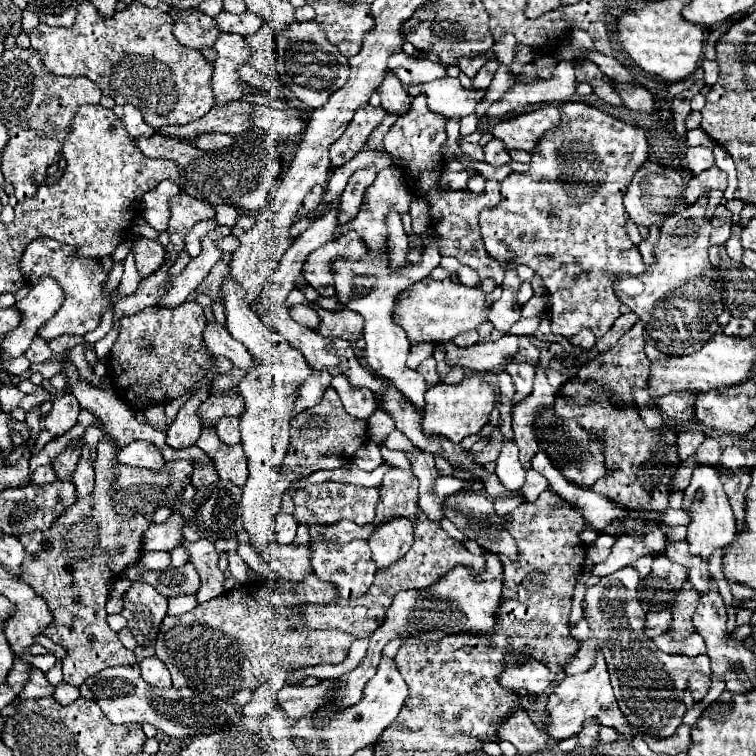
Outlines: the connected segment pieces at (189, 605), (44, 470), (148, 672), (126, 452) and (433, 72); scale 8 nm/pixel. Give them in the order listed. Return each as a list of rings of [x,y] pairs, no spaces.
[[[174,596],[168,598],[168,614],[182,614],[196,608],[196,596]]]
[[[38,466],[30,480],[32,480],[32,484],[50,484],[56,480],[56,474],[54,474],[52,466]]]
[[[146,656],[142,662],[140,662],[140,672],[142,672],[142,678],[156,686],[156,688],[168,688],[172,684],[170,680],[170,672],[168,668],[164,666],[162,660],[158,660],[156,656]]]
[[[132,442],[118,450],[118,462],[136,468],[154,468],[160,470],[164,466],[162,452],[150,442]]]
[[[414,60],[414,82],[428,82],[434,78],[442,78],[446,76],[446,70],[440,62],[432,62],[432,60]]]

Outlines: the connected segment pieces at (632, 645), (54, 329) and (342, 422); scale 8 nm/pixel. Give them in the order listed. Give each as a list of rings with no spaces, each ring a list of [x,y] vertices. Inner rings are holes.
[[[626,566],[606,578],[600,578],[596,586],[586,590],[584,618],[590,624],[590,638],[582,642],[580,652],[566,662],[564,670],[566,674],[578,674],[588,670],[592,666],[596,650],[602,648],[608,672],[612,676],[616,700],[628,722],[652,736],[664,738],[672,736],[682,724],[682,716],[686,712],[682,704],[682,692],[688,676],[694,670],[710,675],[711,665],[706,654],[700,654],[696,658],[666,654],[642,634],[644,610],[640,608],[640,602],[636,598],[638,580],[638,572],[632,566]]]
[[[38,238],[38,240],[30,242],[22,256],[20,268],[22,268],[22,274],[28,284],[34,284],[38,276],[46,274],[46,276],[56,278],[60,282],[60,286],[64,288],[64,304],[54,314],[54,318],[48,320],[38,332],[38,336],[42,336],[46,342],[50,342],[62,334],[84,336],[86,332],[92,332],[100,322],[100,314],[108,308],[110,298],[114,296],[114,292],[108,298],[102,294],[102,286],[104,286],[108,274],[104,272],[102,264],[98,260],[78,258],[78,256],[74,256],[74,248],[68,248],[68,244],[58,244],[56,240],[50,240],[50,238]]]
[[[330,386],[326,388],[322,400],[308,408],[302,410],[300,414],[294,416],[292,428],[290,428],[290,448],[284,458],[282,470],[296,470],[300,476],[306,476],[316,470],[334,470],[346,464],[346,458],[352,458],[356,450],[364,444],[366,440],[366,420],[354,420],[344,408],[342,402],[338,400],[338,392]]]

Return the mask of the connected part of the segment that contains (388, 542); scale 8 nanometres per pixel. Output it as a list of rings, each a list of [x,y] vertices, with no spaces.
[[[386,520],[386,524],[378,524],[378,528],[368,538],[372,558],[378,568],[390,566],[394,560],[404,556],[414,542],[414,524],[412,520]]]

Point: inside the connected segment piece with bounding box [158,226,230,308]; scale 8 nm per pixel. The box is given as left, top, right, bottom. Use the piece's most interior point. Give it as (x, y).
(180, 287)

